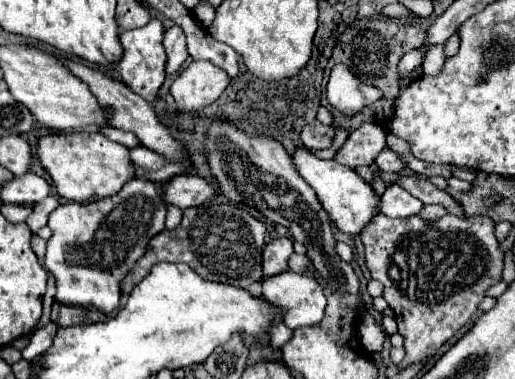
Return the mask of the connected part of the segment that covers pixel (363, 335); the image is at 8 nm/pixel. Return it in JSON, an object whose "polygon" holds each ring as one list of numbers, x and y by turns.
{"polygon":[[364,313,358,331,360,331,360,343,362,343,362,347,366,351,372,351,372,353,380,353,382,351,386,333,384,333,382,325,376,323,376,319,370,313]]}

